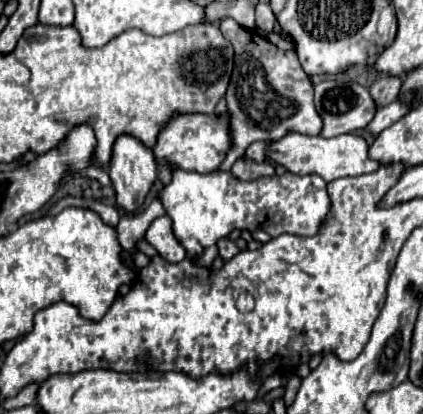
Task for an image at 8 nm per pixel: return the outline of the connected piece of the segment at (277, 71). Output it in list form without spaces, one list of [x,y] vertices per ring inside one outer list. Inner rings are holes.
[[[224,18],[220,22],[220,32],[234,46],[234,70],[226,92],[228,112],[232,118],[230,126],[234,148],[230,150],[230,156],[222,168],[230,170],[236,158],[242,156],[248,144],[254,140],[278,140],[288,132],[320,134],[322,118],[314,106],[314,88],[308,80],[308,74],[298,62],[298,54],[280,50],[276,44],[252,30],[242,28],[232,18]],[[252,134],[256,134],[256,138],[252,138]]]

